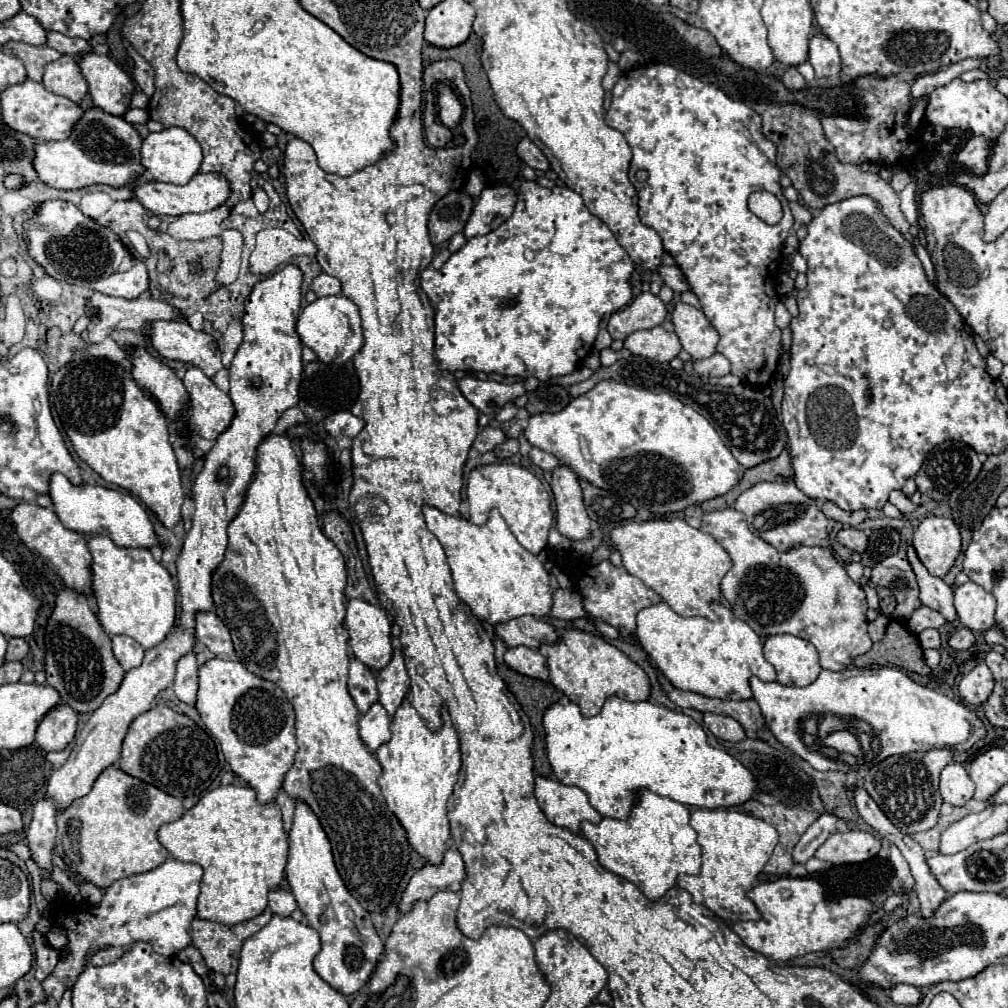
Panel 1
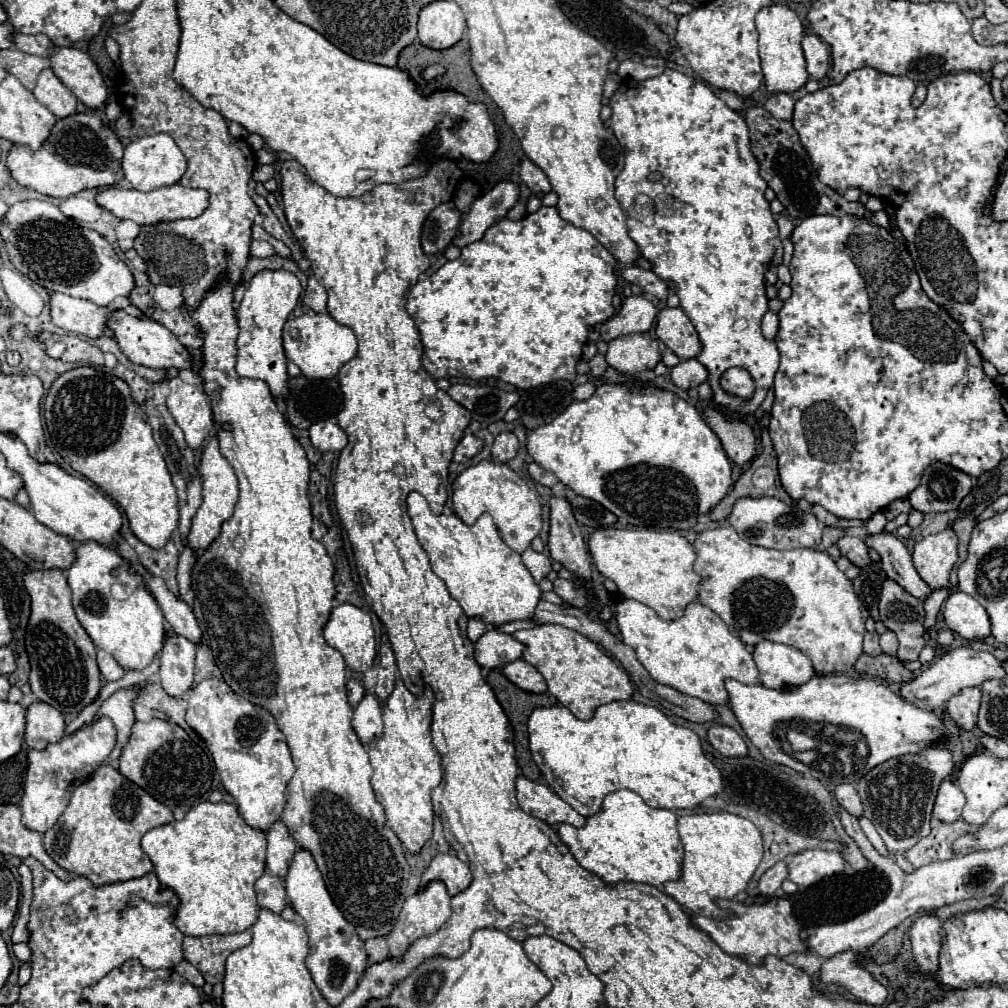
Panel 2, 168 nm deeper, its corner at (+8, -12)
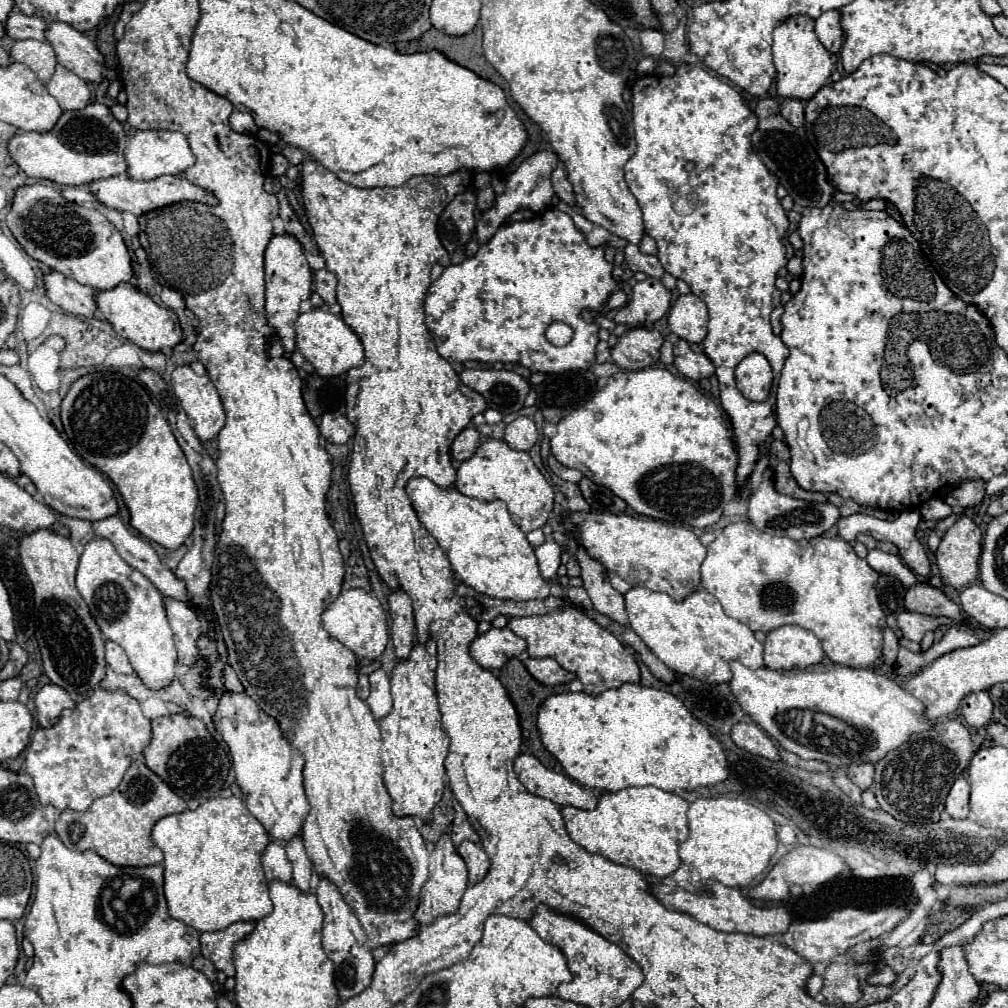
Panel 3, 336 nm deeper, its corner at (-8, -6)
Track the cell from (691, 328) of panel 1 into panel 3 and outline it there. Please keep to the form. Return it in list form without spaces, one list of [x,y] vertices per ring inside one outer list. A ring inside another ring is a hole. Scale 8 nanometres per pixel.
[[[680,294],[668,312],[668,328],[688,340],[700,344],[706,338],[708,308],[696,294]]]

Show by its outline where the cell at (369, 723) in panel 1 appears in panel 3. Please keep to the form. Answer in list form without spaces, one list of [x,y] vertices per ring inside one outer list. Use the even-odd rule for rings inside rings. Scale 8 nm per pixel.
[[[382,668],[374,670],[370,676],[370,696],[366,698],[366,704],[370,706],[372,714],[376,718],[386,716],[392,710],[392,696],[390,696],[390,680]]]

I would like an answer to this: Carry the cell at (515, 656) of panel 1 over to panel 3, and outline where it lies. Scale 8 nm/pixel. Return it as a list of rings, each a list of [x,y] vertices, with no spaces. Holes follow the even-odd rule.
[[[528,658],[526,668],[538,682],[550,686],[572,682],[576,678],[576,674],[564,670],[554,658]]]

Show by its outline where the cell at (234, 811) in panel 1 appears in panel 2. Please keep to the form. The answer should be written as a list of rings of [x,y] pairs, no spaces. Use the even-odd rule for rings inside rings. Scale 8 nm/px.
[[[202,802],[194,806],[182,820],[154,828],[144,834],[142,850],[154,864],[154,872],[160,884],[172,888],[180,898],[176,914],[176,926],[186,936],[208,936],[208,934],[236,934],[248,930],[258,920],[256,904],[256,880],[266,868],[266,832],[252,828],[244,822],[236,804],[230,802]]]

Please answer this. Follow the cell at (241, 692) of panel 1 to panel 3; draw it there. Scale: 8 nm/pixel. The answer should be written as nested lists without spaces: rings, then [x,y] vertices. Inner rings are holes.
[[[230,692],[224,694],[218,702],[214,726],[230,748],[236,782],[246,796],[246,806],[252,816],[274,840],[290,842],[292,838],[300,836],[304,818],[310,810],[302,786],[304,758],[290,748],[278,728],[278,722],[262,712],[248,694]]]

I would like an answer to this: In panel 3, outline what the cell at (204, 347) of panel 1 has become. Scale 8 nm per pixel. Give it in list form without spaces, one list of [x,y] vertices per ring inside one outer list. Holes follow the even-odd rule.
[[[120,284],[112,290],[98,290],[96,292],[96,306],[102,316],[112,324],[118,336],[134,342],[136,346],[148,352],[160,352],[162,348],[172,348],[182,342],[182,330],[178,324],[178,316],[164,306],[158,306],[150,296],[142,294],[132,284]]]

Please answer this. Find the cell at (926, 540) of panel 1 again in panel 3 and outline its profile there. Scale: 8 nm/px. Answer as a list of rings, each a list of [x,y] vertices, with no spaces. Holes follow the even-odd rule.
[[[968,516],[958,518],[958,522],[946,530],[936,550],[942,580],[954,588],[974,584],[978,578],[980,552],[982,530]]]

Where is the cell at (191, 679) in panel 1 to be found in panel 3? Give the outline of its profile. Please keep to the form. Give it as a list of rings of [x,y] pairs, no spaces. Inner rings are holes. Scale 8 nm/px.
[[[164,596],[164,604],[166,604],[166,618],[174,630],[178,660],[192,666],[198,660],[196,640],[202,634],[202,624],[196,612],[186,602]]]

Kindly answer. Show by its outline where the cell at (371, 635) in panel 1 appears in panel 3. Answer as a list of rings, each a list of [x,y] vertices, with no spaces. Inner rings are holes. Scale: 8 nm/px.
[[[348,588],[342,590],[340,596],[322,612],[322,622],[328,634],[336,640],[340,640],[346,648],[350,648],[358,658],[376,660],[388,642],[388,624],[386,624],[386,612],[376,596],[370,596],[362,588]]]

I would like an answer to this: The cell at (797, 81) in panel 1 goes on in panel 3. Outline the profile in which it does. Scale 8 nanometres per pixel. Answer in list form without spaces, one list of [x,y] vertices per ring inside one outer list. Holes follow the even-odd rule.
[[[786,100],[782,104],[782,116],[792,122],[792,126],[800,128],[804,124],[804,104],[802,100]]]

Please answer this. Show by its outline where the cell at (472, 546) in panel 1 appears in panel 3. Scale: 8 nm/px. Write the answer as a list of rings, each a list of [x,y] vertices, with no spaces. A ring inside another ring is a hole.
[[[422,476],[408,480],[406,494],[410,496],[424,528],[446,552],[454,576],[464,584],[492,598],[514,602],[544,600],[550,594],[548,582],[540,576],[534,548],[528,544],[526,534],[510,520],[504,502],[470,498],[460,494],[454,486],[440,488]]]

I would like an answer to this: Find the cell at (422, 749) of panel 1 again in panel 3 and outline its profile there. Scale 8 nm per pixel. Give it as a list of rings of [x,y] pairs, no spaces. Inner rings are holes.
[[[428,638],[426,644],[416,644],[408,658],[396,660],[396,666],[390,676],[392,686],[392,712],[378,720],[378,728],[382,734],[380,760],[384,766],[384,786],[392,798],[392,812],[396,816],[418,816],[424,822],[432,820],[432,808],[440,802],[444,792],[444,758],[448,754],[448,736],[440,726],[440,710],[436,698],[436,642]]]

